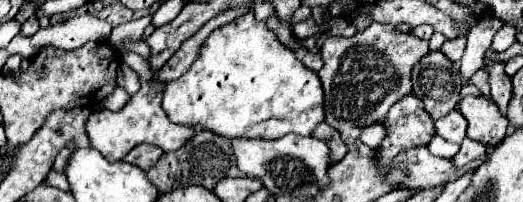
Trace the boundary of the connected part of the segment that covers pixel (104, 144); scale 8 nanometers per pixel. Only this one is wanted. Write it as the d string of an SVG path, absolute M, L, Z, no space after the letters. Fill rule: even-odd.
M127 53L125 55L125 63L139 75L141 81L141 89L127 101L127 105L119 111L107 111L107 109L99 109L95 113L91 113L91 117L87 119L87 135L91 145L109 161L121 161L133 147L141 145L141 143L149 143L149 145L157 145L163 151L175 151L181 149L187 141L193 139L193 135L197 133L195 127L187 127L187 125L177 125L173 123L163 107L161 107L161 99L163 99L163 89L167 83L155 79L157 71L151 69L151 65L147 63L145 57L137 55L137 53Z

